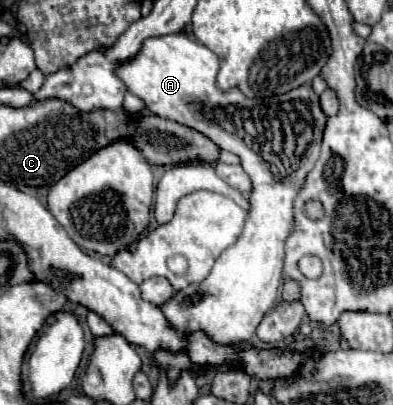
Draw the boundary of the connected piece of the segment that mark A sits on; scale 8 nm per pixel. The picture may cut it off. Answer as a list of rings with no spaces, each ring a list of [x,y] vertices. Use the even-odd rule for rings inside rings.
[[[174,33],[146,39],[136,59],[124,63],[118,75],[154,115],[196,129],[220,149],[238,155],[252,181],[250,209],[238,241],[216,259],[202,283],[178,291],[162,305],[166,319],[178,331],[204,329],[218,343],[238,345],[254,335],[260,319],[276,305],[284,243],[294,231],[294,199],[320,157],[328,117],[310,83],[282,95],[248,99],[238,87],[222,91],[216,83],[218,69],[218,55],[186,33]]]

